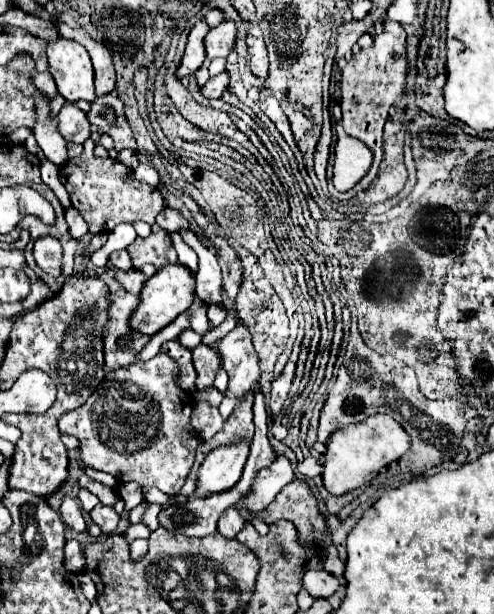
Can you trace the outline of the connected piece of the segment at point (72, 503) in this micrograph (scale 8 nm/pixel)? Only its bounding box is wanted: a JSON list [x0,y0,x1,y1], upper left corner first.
[61,495,85,531]

